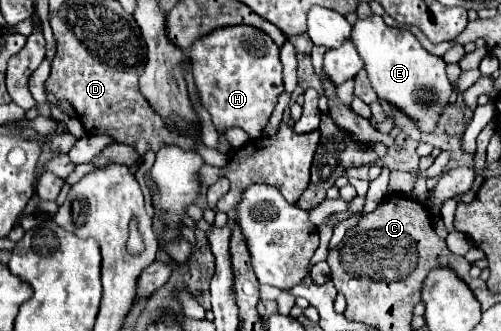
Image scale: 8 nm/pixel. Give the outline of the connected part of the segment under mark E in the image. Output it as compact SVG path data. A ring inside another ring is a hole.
M381 16L357 20L351 32L351 42L357 46L359 56L365 62L367 76L373 90L379 94L379 100L385 100L399 108L417 124L421 132L433 132L441 118L443 106L449 102L453 92L451 82L445 74L445 62L439 56L427 52L413 32L391 28L383 22ZM421 90L434 94L429 94L429 100L419 100L418 96L423 96L418 94Z

